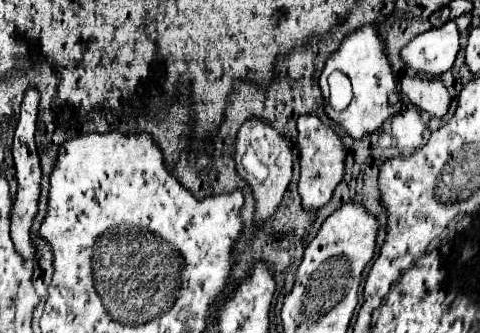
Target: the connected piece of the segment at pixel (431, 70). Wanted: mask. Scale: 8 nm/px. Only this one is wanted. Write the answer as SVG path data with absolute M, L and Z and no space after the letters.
M455 23L429 29L417 35L399 53L403 65L423 77L439 77L449 71L459 51L459 31Z

